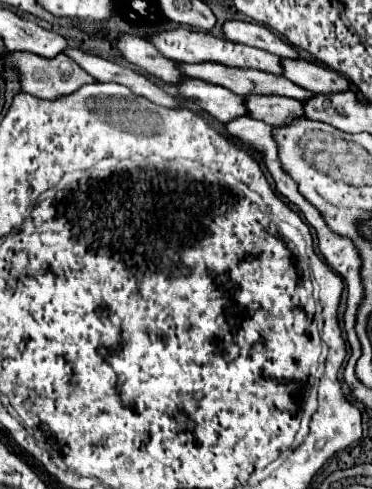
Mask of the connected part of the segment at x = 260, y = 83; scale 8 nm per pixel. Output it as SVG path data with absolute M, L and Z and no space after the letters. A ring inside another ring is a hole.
M179 63L179 67L183 67L183 71L187 71L187 75L191 77L199 77L203 81L227 87L237 95L281 95L293 97L301 103L313 97L311 91L297 87L289 79L267 75L263 71L243 71L237 67L223 67L221 63Z

